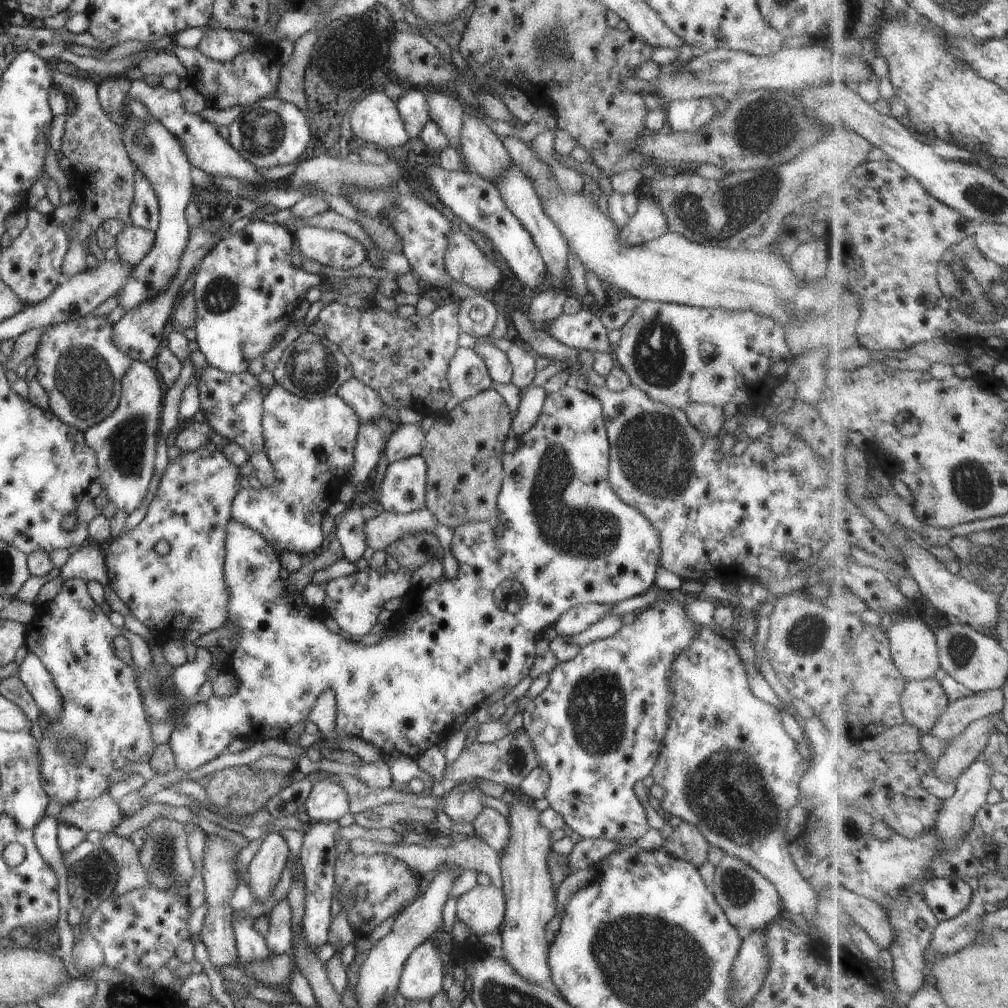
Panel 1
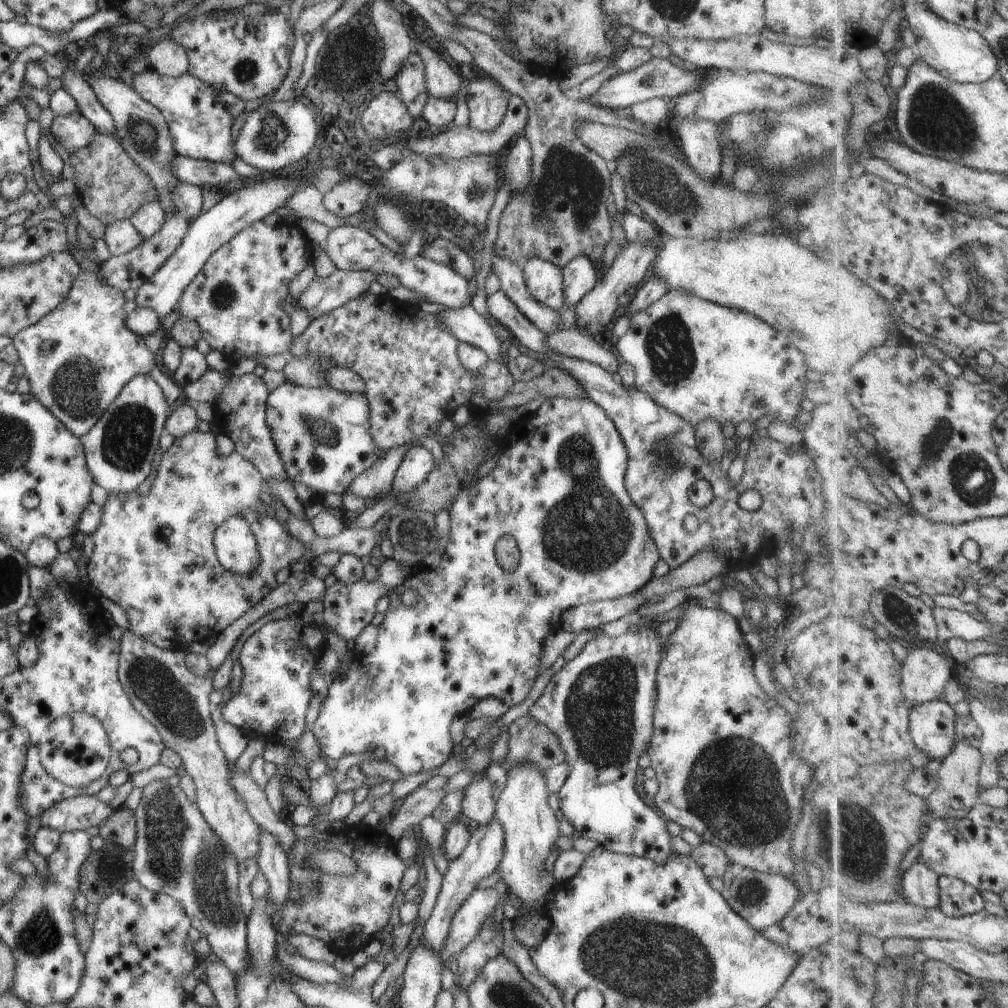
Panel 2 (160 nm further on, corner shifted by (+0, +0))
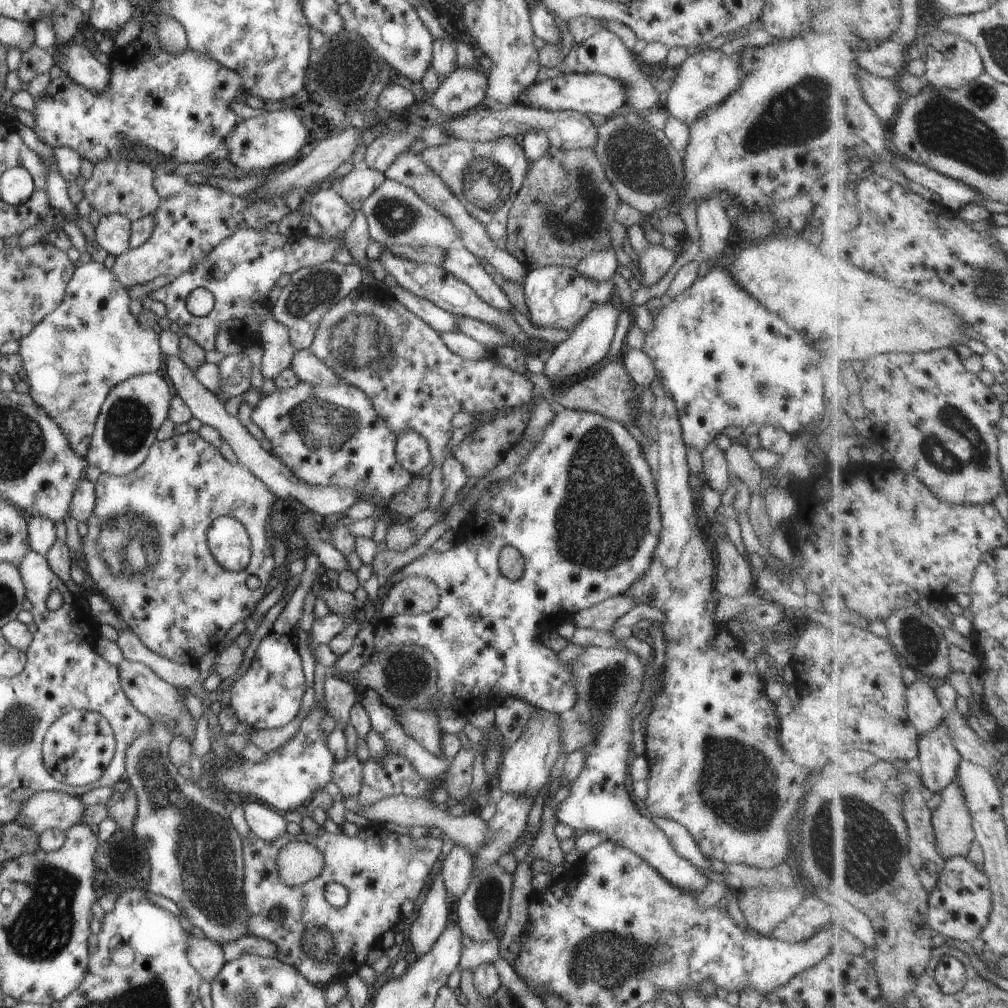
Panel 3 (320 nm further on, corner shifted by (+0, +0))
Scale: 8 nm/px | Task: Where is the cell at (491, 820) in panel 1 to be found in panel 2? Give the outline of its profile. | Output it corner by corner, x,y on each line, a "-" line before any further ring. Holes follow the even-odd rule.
483,770
479,771
478,776
464,787
460,800
460,812
477,825
485,824
493,817
495,801
491,799
491,786

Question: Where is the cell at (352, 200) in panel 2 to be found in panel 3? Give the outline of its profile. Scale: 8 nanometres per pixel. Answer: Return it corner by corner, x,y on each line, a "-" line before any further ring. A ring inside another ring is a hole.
360,166
343,175
334,190
347,204
356,208
359,202
367,198
384,179
384,173

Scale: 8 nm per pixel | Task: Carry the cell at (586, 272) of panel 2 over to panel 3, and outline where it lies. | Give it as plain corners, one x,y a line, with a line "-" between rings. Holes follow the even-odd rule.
609,243
605,248
584,256
574,267
584,277
591,277
593,280
601,282
613,278
617,266
615,248

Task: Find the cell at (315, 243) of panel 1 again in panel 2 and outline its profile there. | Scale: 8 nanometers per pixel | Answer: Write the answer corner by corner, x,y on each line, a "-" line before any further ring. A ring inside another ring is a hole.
341,224
333,227
327,238
319,245
325,249
325,254
333,261
336,269
371,271
377,275
380,272
389,272
397,278
401,286
413,290
423,301
441,304
445,309
466,307
472,300
473,294
467,290
467,280
449,266
433,262
420,254
409,258
398,255
358,226

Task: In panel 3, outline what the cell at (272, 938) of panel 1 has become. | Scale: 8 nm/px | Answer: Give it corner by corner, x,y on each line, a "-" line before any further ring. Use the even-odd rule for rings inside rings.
254,799
254,802
247,802
242,809
248,830
254,832
263,842
285,833
286,822
283,817
268,805

